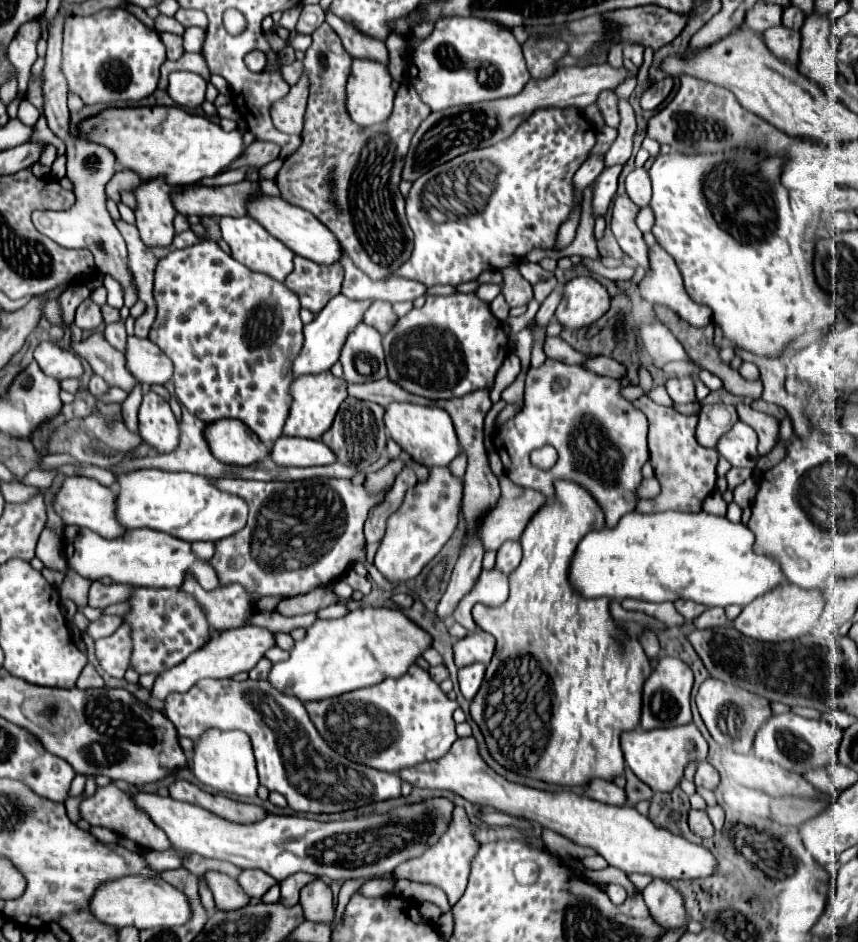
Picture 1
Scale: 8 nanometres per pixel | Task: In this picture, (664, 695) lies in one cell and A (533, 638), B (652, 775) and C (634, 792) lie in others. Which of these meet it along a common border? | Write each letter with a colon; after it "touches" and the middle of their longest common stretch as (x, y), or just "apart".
A: touches (641, 695)
B: touches (664, 727)
C: apart

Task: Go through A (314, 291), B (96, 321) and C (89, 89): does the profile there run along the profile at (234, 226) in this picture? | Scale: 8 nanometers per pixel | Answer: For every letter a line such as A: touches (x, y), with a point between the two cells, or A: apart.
A: touches (292, 269)
B: apart
C: apart

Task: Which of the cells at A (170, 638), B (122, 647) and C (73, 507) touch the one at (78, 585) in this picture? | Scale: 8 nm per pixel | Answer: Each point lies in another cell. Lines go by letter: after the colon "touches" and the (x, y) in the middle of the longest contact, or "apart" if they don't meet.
A: apart
B: apart
C: apart

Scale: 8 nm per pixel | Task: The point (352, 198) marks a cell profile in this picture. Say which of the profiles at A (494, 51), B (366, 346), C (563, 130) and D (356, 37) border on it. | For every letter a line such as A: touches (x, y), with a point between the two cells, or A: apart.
A: touches (419, 95)
B: apart
C: touches (414, 236)
D: touches (339, 38)

